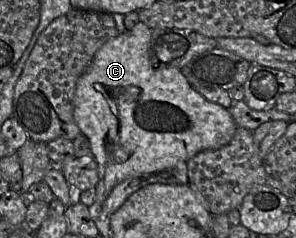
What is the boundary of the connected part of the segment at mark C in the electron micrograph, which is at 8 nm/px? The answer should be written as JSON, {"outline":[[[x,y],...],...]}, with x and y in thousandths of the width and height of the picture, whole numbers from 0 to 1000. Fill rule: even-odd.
{"outline":[[[466,92],[443,126],[365,168],[257,353],[250,504],[274,563],[297,580],[331,697],[324,840],[297,870],[314,924],[334,908],[351,845],[399,769],[476,731],[625,697],[672,639],[767,609],[804,538],[770,458],[662,387],[608,290],[514,261],[510,160],[514,122]]]}

